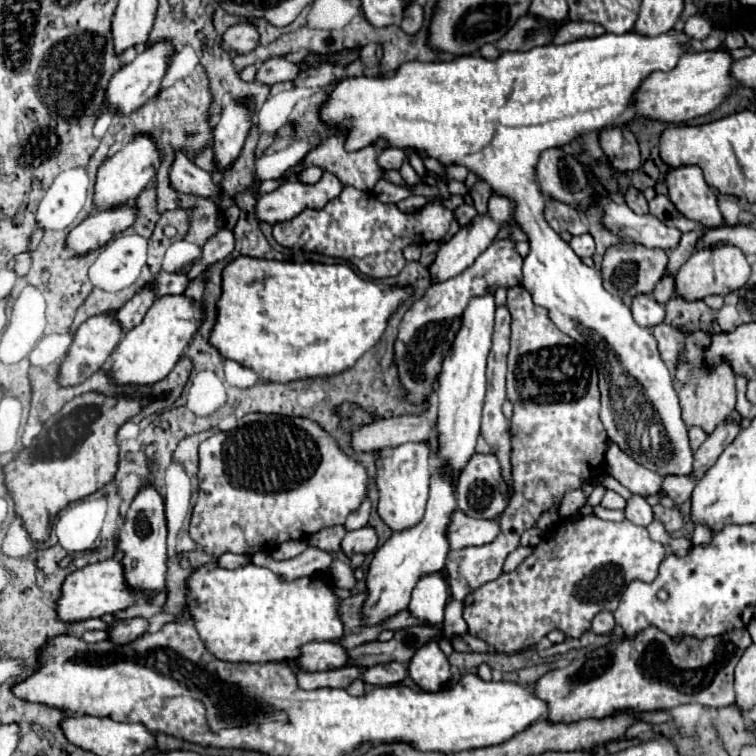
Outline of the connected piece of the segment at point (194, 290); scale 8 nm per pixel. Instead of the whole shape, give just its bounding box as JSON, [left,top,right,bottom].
[183,278,205,300]

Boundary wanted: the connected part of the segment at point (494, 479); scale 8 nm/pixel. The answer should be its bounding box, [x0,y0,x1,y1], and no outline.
[457,454,509,520]

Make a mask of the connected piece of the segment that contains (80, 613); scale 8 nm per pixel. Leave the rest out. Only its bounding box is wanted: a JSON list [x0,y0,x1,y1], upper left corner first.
[55,558,145,624]

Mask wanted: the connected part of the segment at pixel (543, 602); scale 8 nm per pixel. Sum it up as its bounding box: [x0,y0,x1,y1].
[463,504,665,654]

